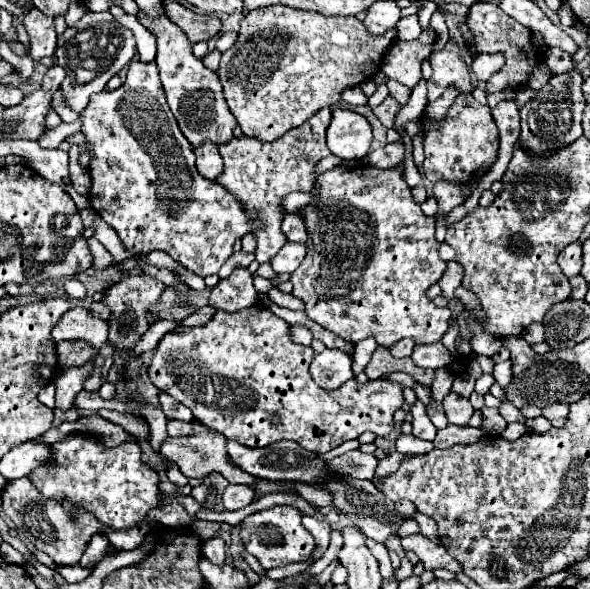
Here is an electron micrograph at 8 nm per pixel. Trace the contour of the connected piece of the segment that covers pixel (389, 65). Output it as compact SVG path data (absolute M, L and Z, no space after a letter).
M433 29L421 31L419 39L413 41L393 41L381 63L381 71L389 79L395 79L413 89L421 79L421 63L429 59L435 41L437 33Z

